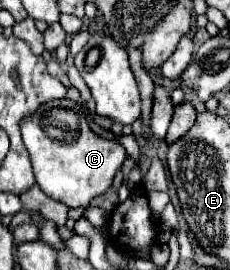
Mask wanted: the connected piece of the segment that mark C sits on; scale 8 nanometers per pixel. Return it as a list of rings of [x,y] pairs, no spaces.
[[[70,100],[40,104],[34,114],[22,118],[20,132],[42,192],[72,208],[86,208],[94,196],[104,194],[126,158],[126,150],[118,142],[98,136]]]

